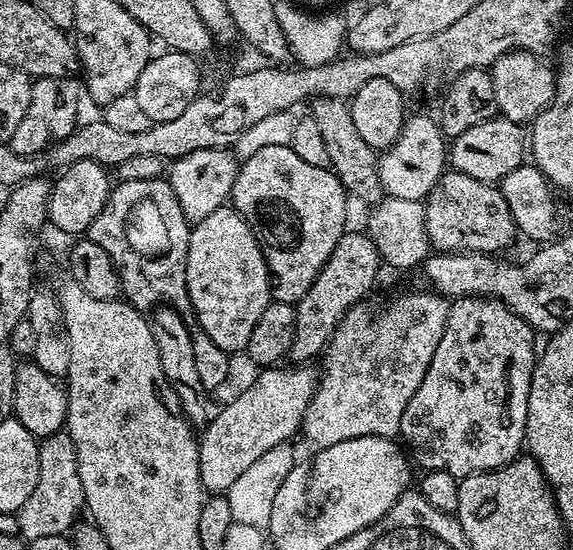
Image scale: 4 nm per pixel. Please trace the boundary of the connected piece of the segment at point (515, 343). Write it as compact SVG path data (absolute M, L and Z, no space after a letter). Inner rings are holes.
M464 295L449 304L449 316L439 349L431 357L431 365L423 377L423 385L415 389L415 397L403 409L400 438L412 458L422 463L425 471L446 471L458 477L480 471L494 471L518 458L525 447L527 401L535 366L533 328L507 305L484 295Z

